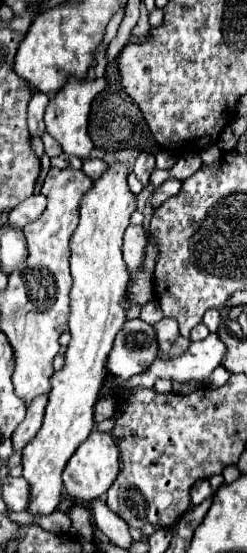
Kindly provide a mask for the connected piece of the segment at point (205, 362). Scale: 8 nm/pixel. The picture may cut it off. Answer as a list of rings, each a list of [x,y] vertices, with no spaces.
[[[211,333],[203,341],[193,341],[189,349],[177,359],[157,359],[149,371],[125,381],[129,391],[139,387],[153,387],[157,377],[173,381],[207,381],[209,375],[223,363],[227,345],[217,333]]]

